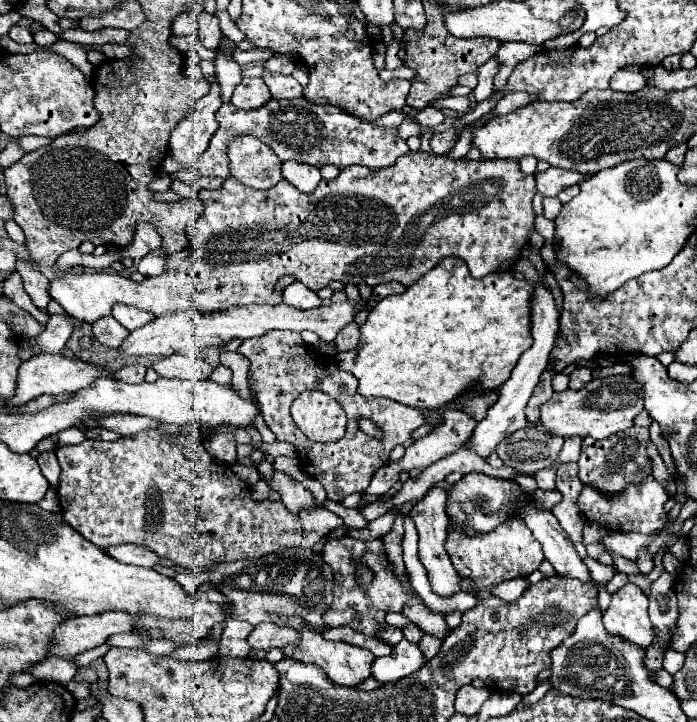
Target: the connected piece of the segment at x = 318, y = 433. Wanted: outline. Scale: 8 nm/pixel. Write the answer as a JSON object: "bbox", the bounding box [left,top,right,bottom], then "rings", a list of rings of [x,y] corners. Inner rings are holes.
{"bbox":[293,390,347,442],"rings":[[[319,390],[299,394],[293,406],[293,420],[313,442],[335,442],[345,436],[347,416],[343,408]]]}

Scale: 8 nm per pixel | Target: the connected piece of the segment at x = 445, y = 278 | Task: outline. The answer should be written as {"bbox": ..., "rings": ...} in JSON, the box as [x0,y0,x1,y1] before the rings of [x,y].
{"bbox":[337,256,533,410],"rings":[[[447,256],[443,258],[431,272],[427,272],[425,276],[421,276],[415,284],[411,284],[403,294],[397,294],[397,296],[387,296],[383,298],[381,302],[377,302],[377,306],[369,312],[367,316],[367,322],[361,326],[361,342],[359,342],[359,348],[357,350],[351,350],[351,352],[339,352],[337,356],[337,362],[339,362],[339,368],[343,368],[345,372],[353,374],[357,380],[359,380],[359,394],[361,396],[385,396],[389,400],[395,400],[395,402],[401,402],[405,406],[411,406],[411,408],[417,408],[417,410],[433,410],[433,408],[441,408],[441,406],[447,406],[459,398],[463,398],[465,394],[473,392],[473,390],[479,390],[479,392],[489,392],[493,388],[499,388],[507,376],[511,376],[511,370],[515,368],[519,356],[529,348],[531,344],[531,298],[533,298],[533,284],[527,282],[527,280],[517,280],[513,276],[513,272],[495,272],[495,274],[487,274],[483,278],[473,278],[469,274],[469,268],[467,264],[455,256]]]}

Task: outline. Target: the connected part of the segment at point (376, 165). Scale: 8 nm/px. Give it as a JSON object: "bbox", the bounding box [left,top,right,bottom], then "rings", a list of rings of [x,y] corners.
{"bbox":[197,100,409,178],"rings":[[[279,100],[265,104],[257,110],[239,110],[233,104],[223,104],[217,112],[219,130],[211,138],[209,148],[197,158],[197,170],[204,177],[228,178],[231,176],[227,146],[237,136],[257,136],[263,144],[267,144],[277,156],[285,160],[297,160],[313,166],[333,164],[339,170],[359,164],[373,170],[387,168],[395,164],[395,160],[409,152],[407,142],[399,136],[397,128],[381,128],[367,120],[359,120],[339,112],[329,104],[311,104],[309,100]]]}

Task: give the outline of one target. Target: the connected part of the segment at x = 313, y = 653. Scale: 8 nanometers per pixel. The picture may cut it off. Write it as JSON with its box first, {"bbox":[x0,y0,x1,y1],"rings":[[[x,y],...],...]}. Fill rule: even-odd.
{"bbox":[285,628,375,688],"rings":[[[311,628],[301,630],[301,644],[295,648],[285,648],[285,656],[295,658],[303,664],[315,664],[325,672],[325,676],[331,682],[341,684],[341,686],[349,686],[349,688],[371,678],[371,664],[375,660],[375,656],[371,656],[371,652],[367,652],[367,650],[351,648],[349,644],[343,644],[343,642],[329,642],[319,632],[311,632]]]}

